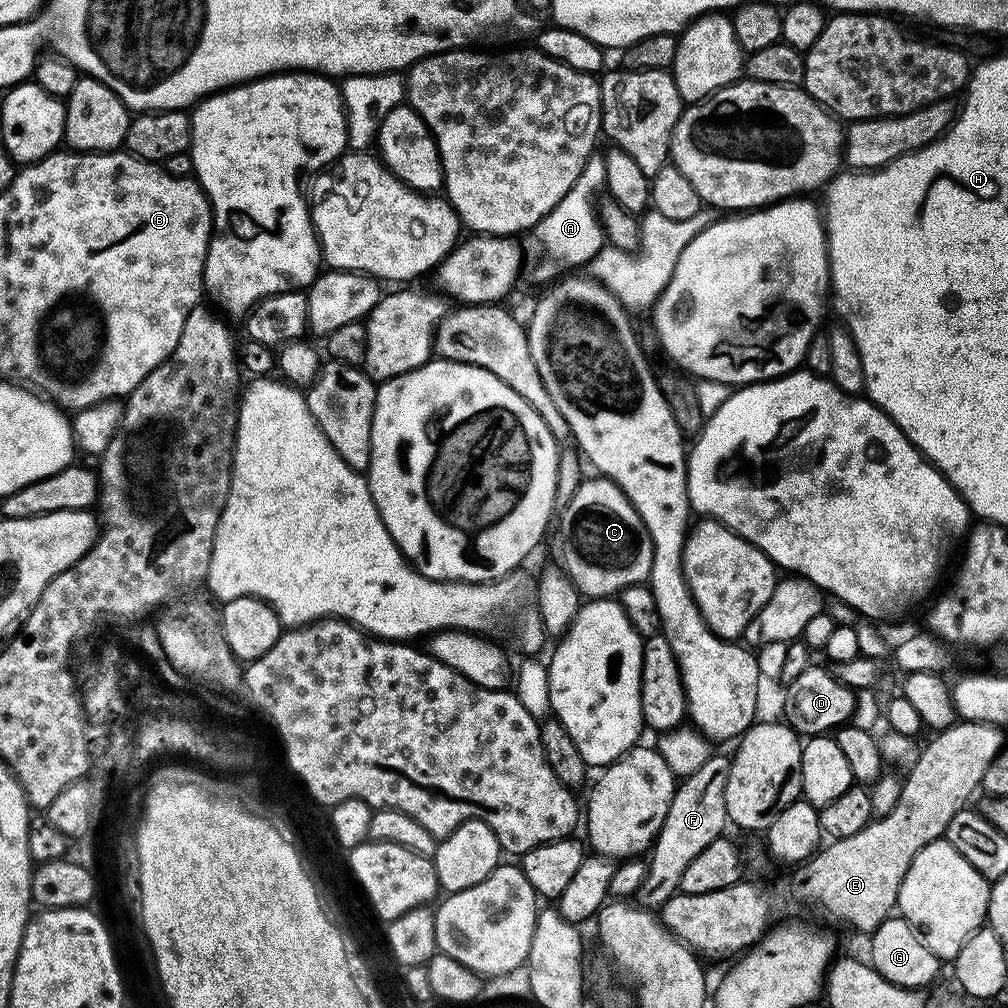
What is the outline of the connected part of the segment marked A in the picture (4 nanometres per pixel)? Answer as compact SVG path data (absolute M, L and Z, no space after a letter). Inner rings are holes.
M595 152L587 160L583 167L582 174L567 192L562 201L544 215L530 230L530 237L549 255L541 258L531 272L525 273L524 280L534 286L548 286L555 283L566 270L570 270L582 264L591 263L598 253L605 247L606 237L600 225L600 220L594 204L590 202L599 189L605 187L605 162L601 153Z

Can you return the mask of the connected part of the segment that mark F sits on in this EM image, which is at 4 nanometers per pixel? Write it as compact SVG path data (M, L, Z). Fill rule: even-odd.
M714 754L706 766L694 770L694 774L683 777L677 783L670 810L666 810L666 822L662 822L662 830L657 834L656 843L652 845L646 860L648 874L634 897L639 907L659 909L679 889L686 866L690 866L690 862L694 862L694 858L710 846L710 842L725 835L724 824L729 823L729 818L724 805L724 778L729 763L727 755Z

